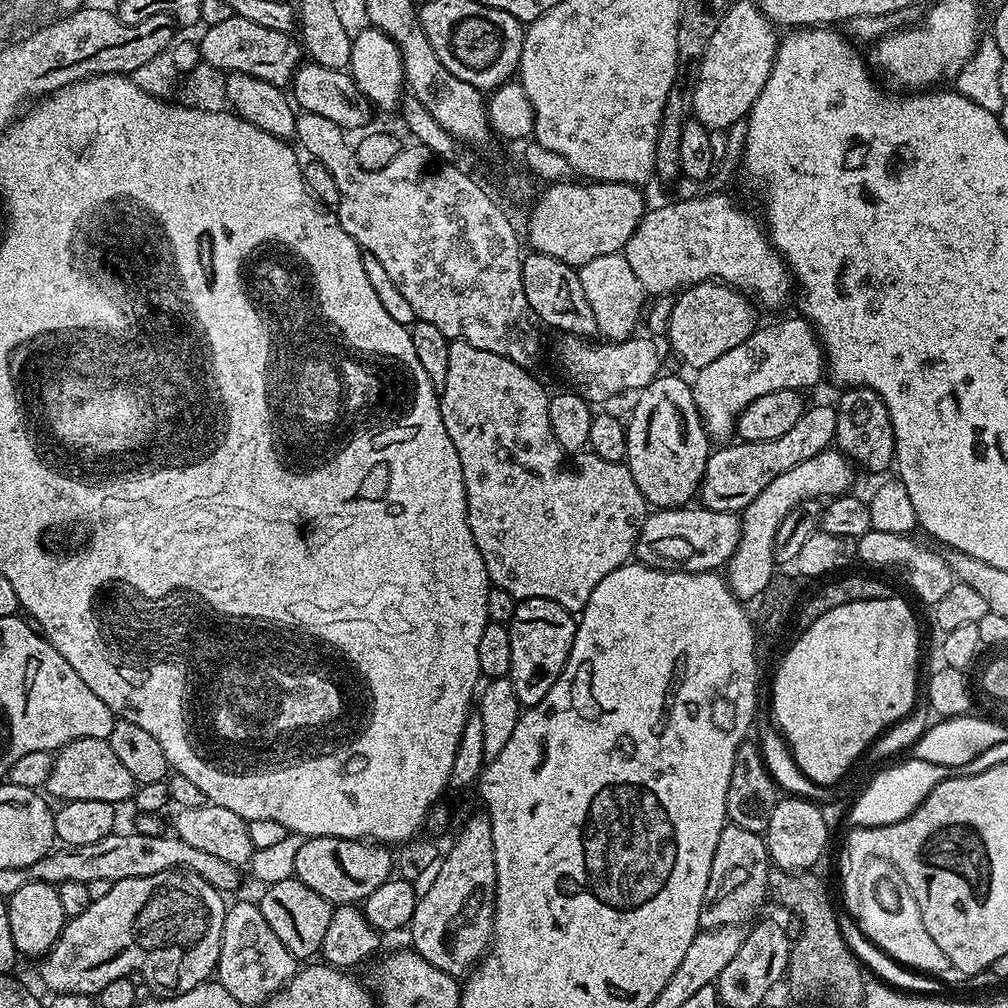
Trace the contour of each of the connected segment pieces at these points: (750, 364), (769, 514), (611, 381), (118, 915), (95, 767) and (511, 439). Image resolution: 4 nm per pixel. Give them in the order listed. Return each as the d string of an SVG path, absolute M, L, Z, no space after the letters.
M803 318L795 319L757 327L742 346L726 350L722 358L695 373L696 380L691 381L692 393L709 437L727 441L727 436L731 437L736 431L736 419L754 398L774 394L774 390L812 388L819 382L820 375L825 375L826 357L816 329Z
M835 447L827 448L824 452L814 454L806 462L798 462L786 474L778 474L750 506L746 506L742 513L742 535L740 545L726 565L726 579L732 593L741 602L755 601L764 595L766 589L773 583L772 571L778 568L776 562L776 535L778 526L803 500L817 498L835 498L845 495L852 484L854 465L843 452Z
M561 333L556 338L554 352L570 382L569 387L588 403L598 404L620 392L637 392L649 385L662 370L660 350L652 339L640 335L634 334L627 340L601 342Z
M171 868L169 872L150 874L146 878L117 880L106 895L85 905L73 920L71 917L65 923L56 945L39 961L40 980L49 988L49 993L95 997L102 986L135 974L145 985L161 988L164 994L175 994L209 983L215 973L222 946L226 900L206 878L198 878L198 874L183 872L181 868Z
M78 738L55 753L46 792L49 797L60 796L61 801L110 802L120 806L123 800L131 801L135 797L137 787L130 770L122 766L107 740Z
M461 339L451 341L448 349L450 367L446 369L446 382L439 393L442 422L446 422L446 434L450 434L450 442L454 442L454 450L458 450L458 462L462 462L470 534L474 534L474 542L482 554L489 581L495 587L506 590L506 594L510 594L518 602L530 598L550 598L550 602L558 602L558 606L562 606L567 612L583 612L586 602L590 602L590 594L594 594L594 586L598 586L598 582L602 582L606 574L618 570L633 559L638 534L642 530L644 519L650 515L648 501L645 500L642 490L638 490L638 482L634 482L627 463L606 462L606 458L598 458L590 450L566 458L564 448L558 446L550 430L549 393L544 392L543 386L528 373L531 371L525 365L510 362L510 358L502 358L502 354L490 354L490 350L478 350L478 346L470 346L470 342Z

